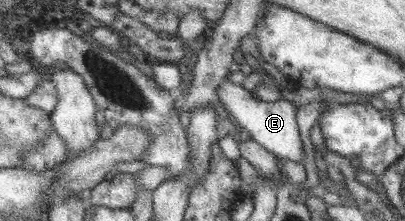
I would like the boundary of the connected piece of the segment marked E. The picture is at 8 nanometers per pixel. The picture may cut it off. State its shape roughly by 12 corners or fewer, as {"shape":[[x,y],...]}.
{"shape":[[219,85],[232,121],[279,159],[303,165],[295,107]]}

